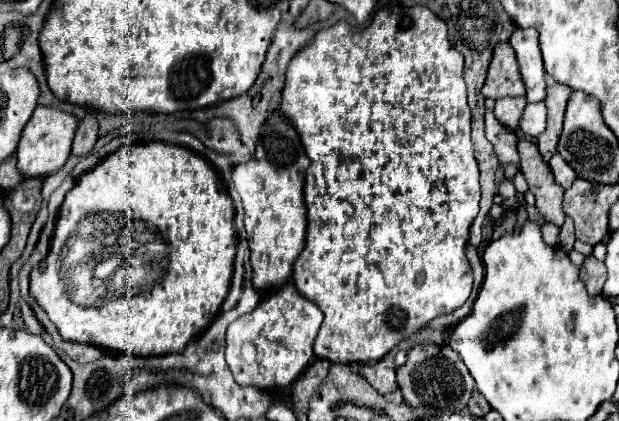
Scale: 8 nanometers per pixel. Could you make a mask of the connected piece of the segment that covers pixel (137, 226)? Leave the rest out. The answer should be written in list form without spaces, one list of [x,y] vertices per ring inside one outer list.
[[[145,142],[121,146],[119,150],[103,158],[95,168],[85,172],[79,178],[79,182],[73,186],[73,190],[67,192],[61,204],[61,210],[59,210],[49,254],[31,272],[29,292],[37,300],[37,304],[47,312],[49,320],[57,326],[63,340],[93,344],[93,346],[109,348],[109,350],[121,350],[121,352],[129,352],[129,354],[141,357],[183,352],[185,344],[191,338],[199,336],[201,332],[205,332],[205,328],[209,328],[209,324],[213,324],[213,320],[221,312],[223,300],[227,298],[227,292],[231,286],[231,274],[233,274],[233,260],[237,252],[233,216],[235,216],[235,206],[227,192],[227,186],[221,174],[203,156],[195,154],[188,147],[165,144],[165,142]]]

